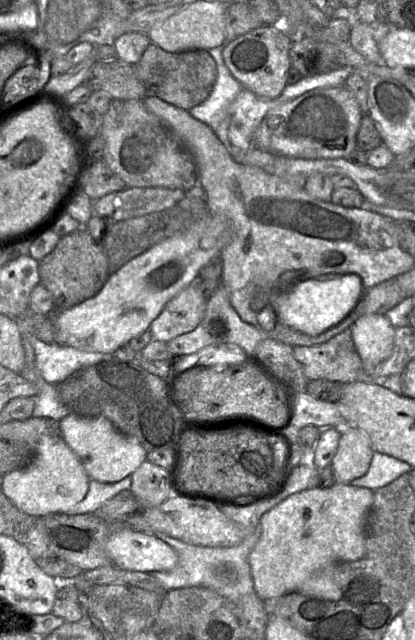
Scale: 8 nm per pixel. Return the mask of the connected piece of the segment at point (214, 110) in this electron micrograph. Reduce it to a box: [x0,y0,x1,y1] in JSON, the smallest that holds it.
[189,37,244,131]

